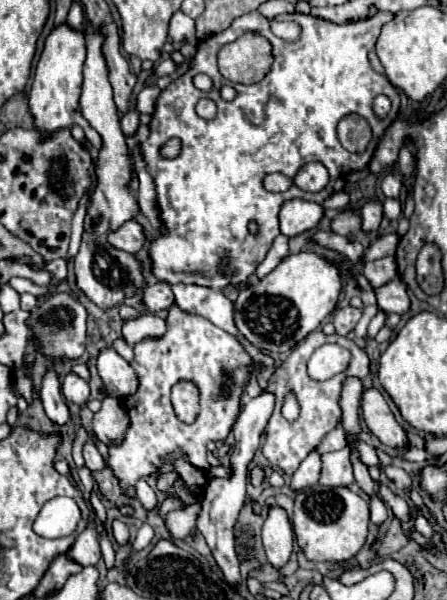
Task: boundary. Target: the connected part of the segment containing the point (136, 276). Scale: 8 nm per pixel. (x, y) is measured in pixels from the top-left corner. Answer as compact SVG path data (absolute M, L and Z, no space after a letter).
M91 22L85 24L85 44L87 44L87 60L85 60L85 70L83 70L83 92L79 100L79 108L83 118L89 122L93 130L101 136L101 150L95 162L95 188L91 190L89 198L89 208L85 216L85 232L83 232L83 242L79 248L79 254L73 260L75 266L75 276L77 276L77 286L87 294L91 302L95 302L99 308L113 308L117 304L123 304L127 298L135 296L145 288L145 278L143 278L143 268L141 262L123 250L115 250L107 242L107 234L119 230L119 226L127 220L133 220L139 212L137 198L133 196L129 184L133 178L133 166L131 166L131 156L129 148L125 142L125 134L121 132L119 126L119 116L117 116L117 106L113 102L113 88L109 82L109 70L105 64L103 56L103 46L105 36L101 34L99 28L95 28Z

